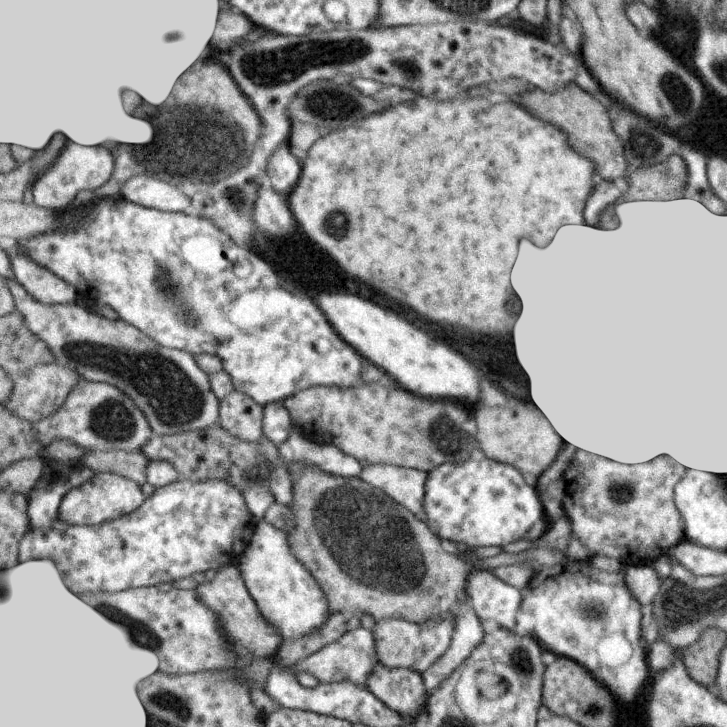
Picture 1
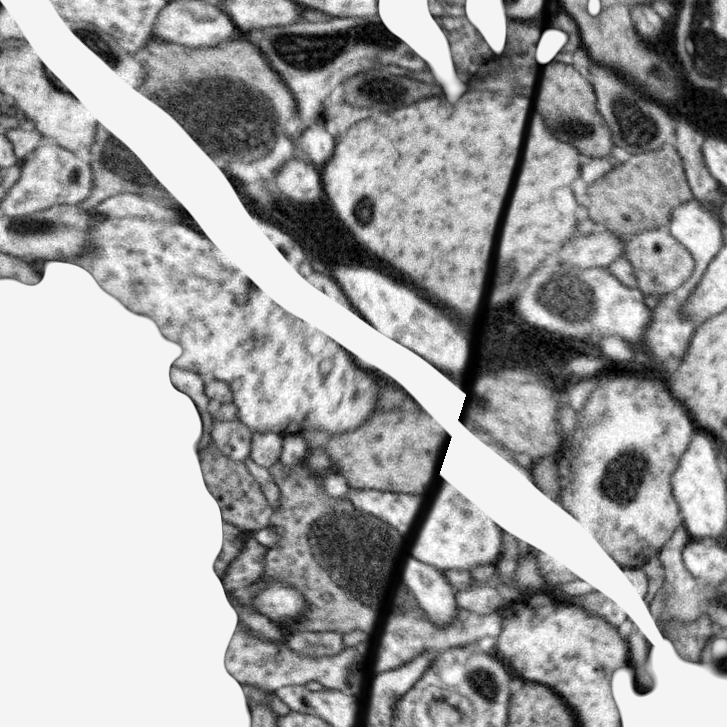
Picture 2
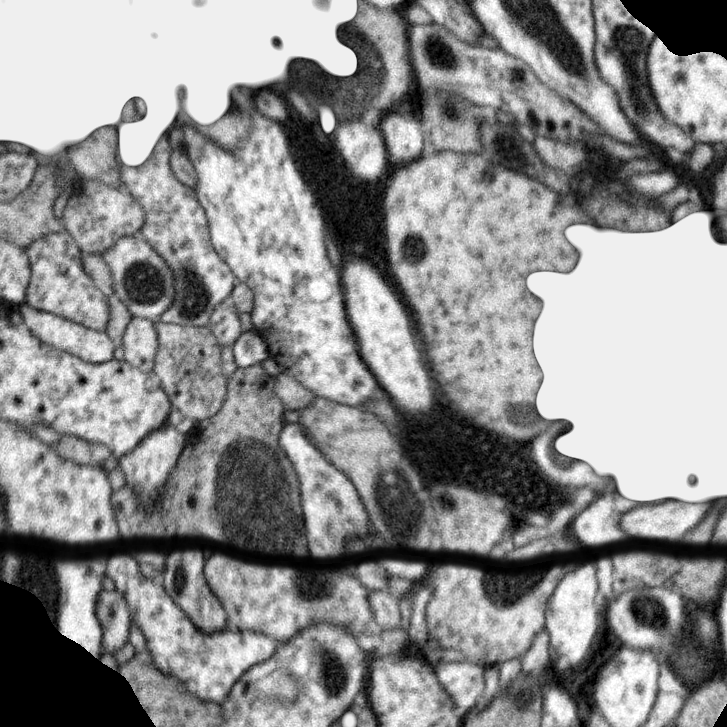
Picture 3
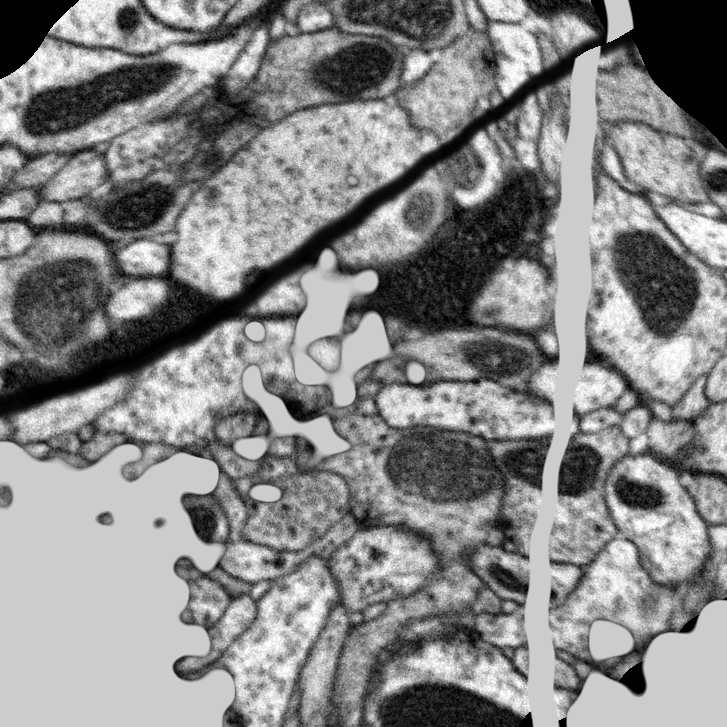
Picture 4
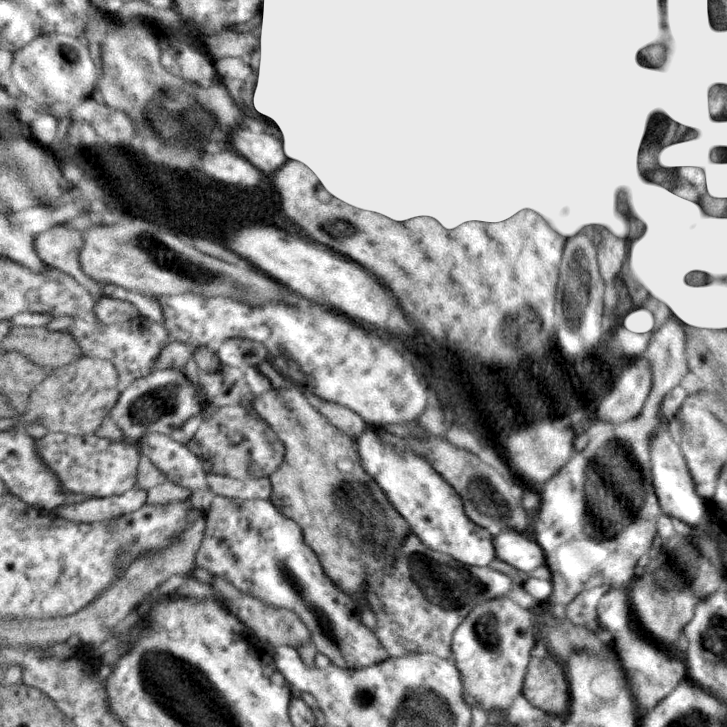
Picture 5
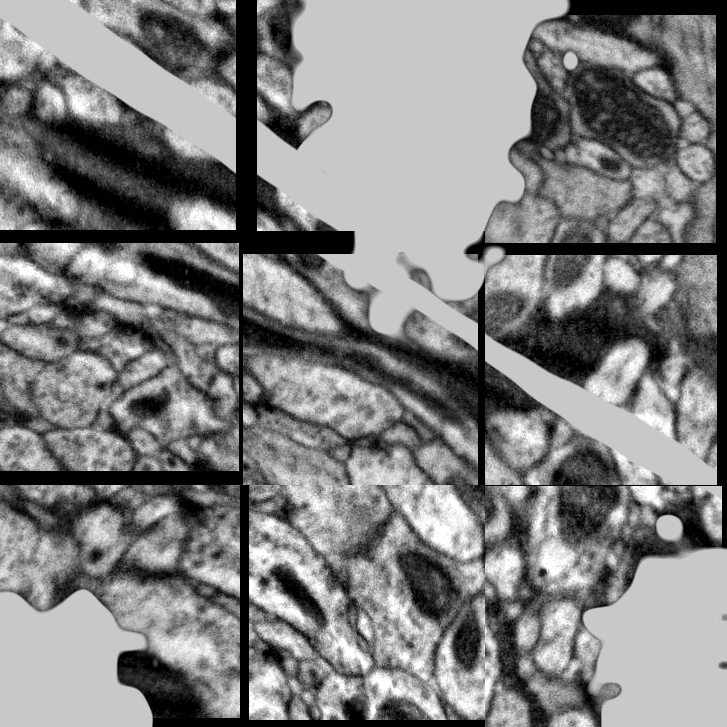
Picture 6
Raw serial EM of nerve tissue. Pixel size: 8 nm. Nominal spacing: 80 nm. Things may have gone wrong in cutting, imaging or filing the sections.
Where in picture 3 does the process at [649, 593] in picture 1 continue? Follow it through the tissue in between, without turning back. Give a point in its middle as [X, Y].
[463, 682]

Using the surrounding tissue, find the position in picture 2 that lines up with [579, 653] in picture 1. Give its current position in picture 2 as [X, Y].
[552, 676]

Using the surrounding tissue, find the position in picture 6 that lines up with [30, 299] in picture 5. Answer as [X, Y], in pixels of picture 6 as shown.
[16, 304]

